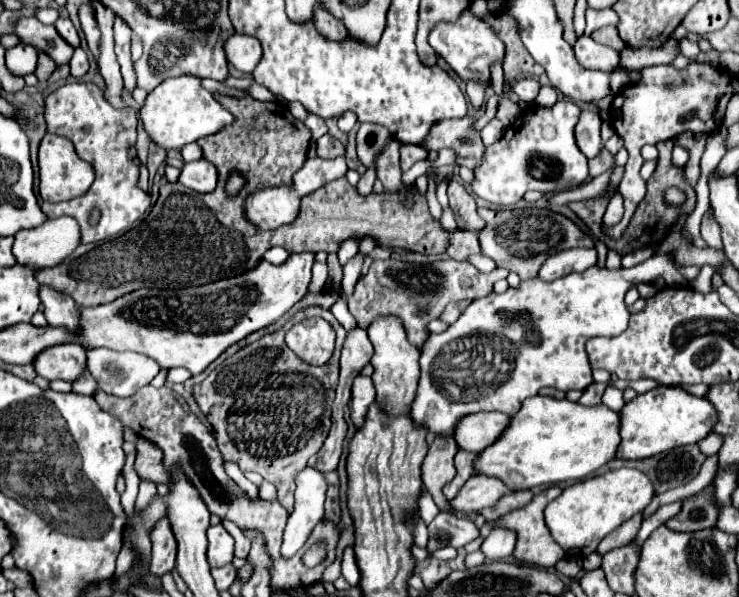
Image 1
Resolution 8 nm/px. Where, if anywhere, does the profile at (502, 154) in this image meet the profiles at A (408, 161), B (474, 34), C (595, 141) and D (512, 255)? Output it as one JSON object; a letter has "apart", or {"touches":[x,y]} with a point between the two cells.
{"A":"apart","B":"apart","C":{"touches":[575,138]},"D":{"touches":[504,207]}}

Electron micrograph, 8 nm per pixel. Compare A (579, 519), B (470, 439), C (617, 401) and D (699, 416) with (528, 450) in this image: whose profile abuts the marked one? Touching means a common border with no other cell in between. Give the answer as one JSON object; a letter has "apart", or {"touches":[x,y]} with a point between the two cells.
{"A":{"touches":[582,479]},"B":{"touches":[498,437]},"C":{"touches":[609,407]},"D":{"touches":[618,434]}}

